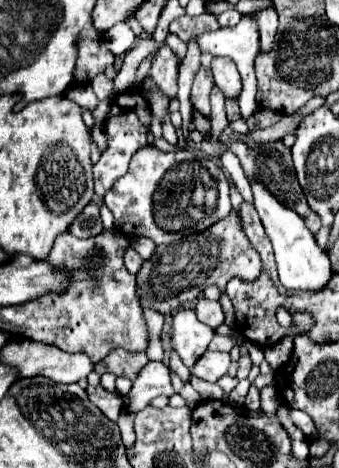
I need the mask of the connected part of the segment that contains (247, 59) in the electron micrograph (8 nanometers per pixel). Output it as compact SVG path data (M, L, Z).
M243 16L241 22L233 28L219 28L213 32L205 32L201 36L195 38L197 46L201 52L209 52L211 56L223 56L223 58L231 58L237 64L237 70L241 72L241 80L243 80L243 90L239 94L239 106L241 106L241 116L243 120L249 120L255 112L257 112L257 102L255 102L255 92L257 92L257 80L255 80L255 72L253 72L253 60L259 54L259 34L257 34L257 24L253 22L251 16Z

